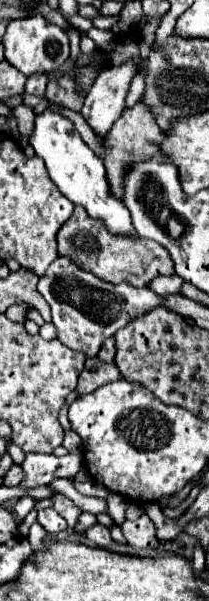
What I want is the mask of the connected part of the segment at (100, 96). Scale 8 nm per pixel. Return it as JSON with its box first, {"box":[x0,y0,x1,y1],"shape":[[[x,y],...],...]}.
{"box":[80,76,132,136],"shape":[[[98,76],[98,82],[94,82],[90,92],[86,94],[80,114],[96,134],[106,136],[114,120],[118,120],[118,116],[122,114],[130,82],[132,76],[112,76],[112,82],[102,82],[102,76]]]}

